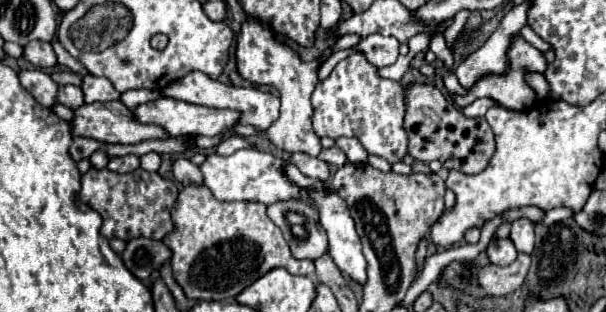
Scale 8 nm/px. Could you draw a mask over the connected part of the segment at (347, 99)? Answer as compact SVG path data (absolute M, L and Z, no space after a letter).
M355 52L341 60L331 76L317 84L313 100L313 130L319 138L355 136L369 154L385 158L389 164L399 162L407 154L407 134L403 132L403 84L377 76L377 68Z

